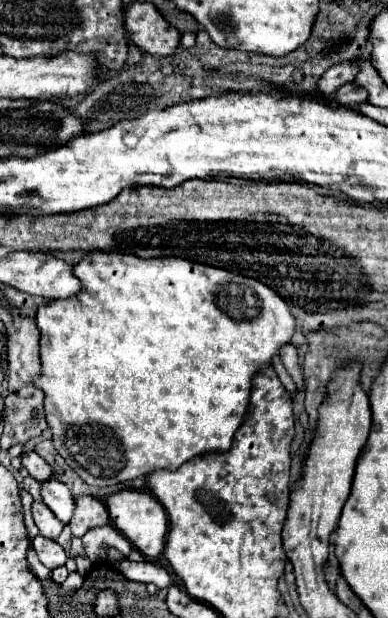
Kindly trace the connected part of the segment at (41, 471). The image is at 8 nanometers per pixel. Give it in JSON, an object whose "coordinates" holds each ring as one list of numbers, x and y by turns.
{"coordinates":[[26,451,26,453,22,453,20,459,22,459,22,467,26,467,28,473,30,473,36,481,46,481,46,479,52,477,52,469,50,469,50,465,48,465,40,455,36,455,34,451]]}

